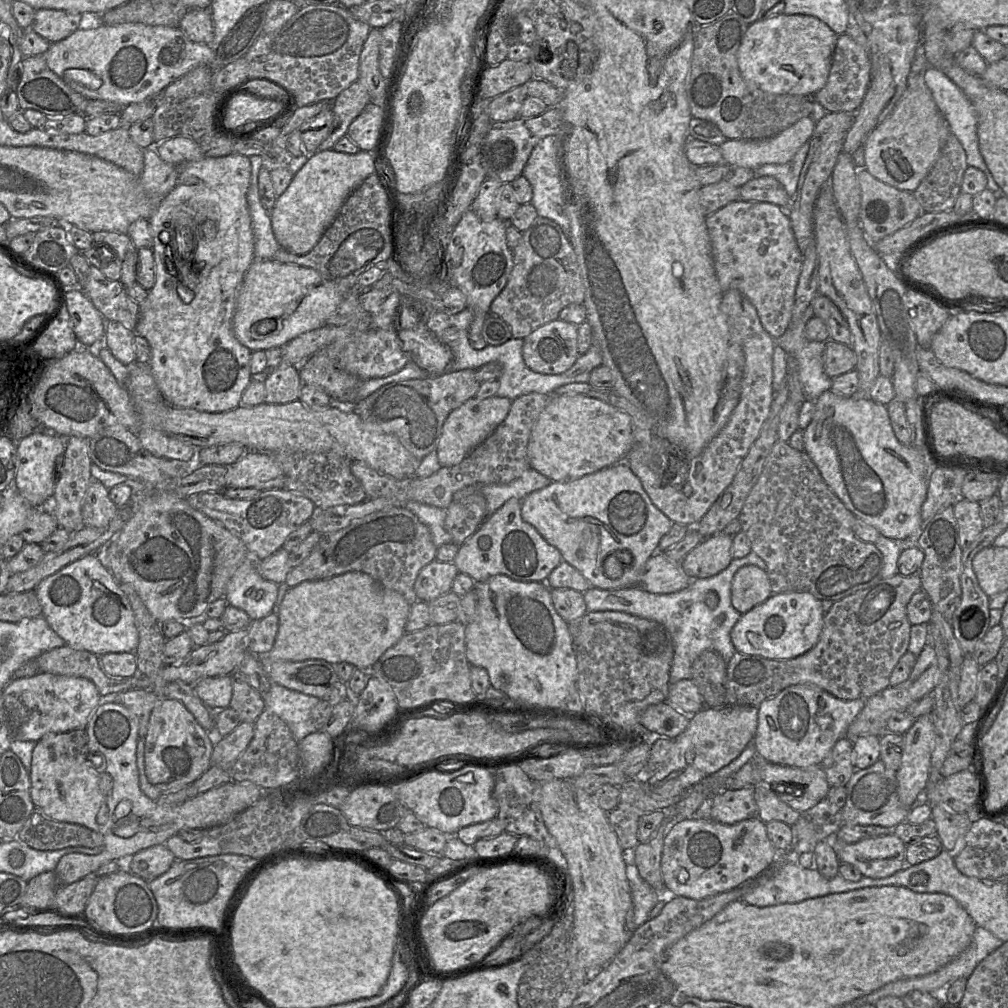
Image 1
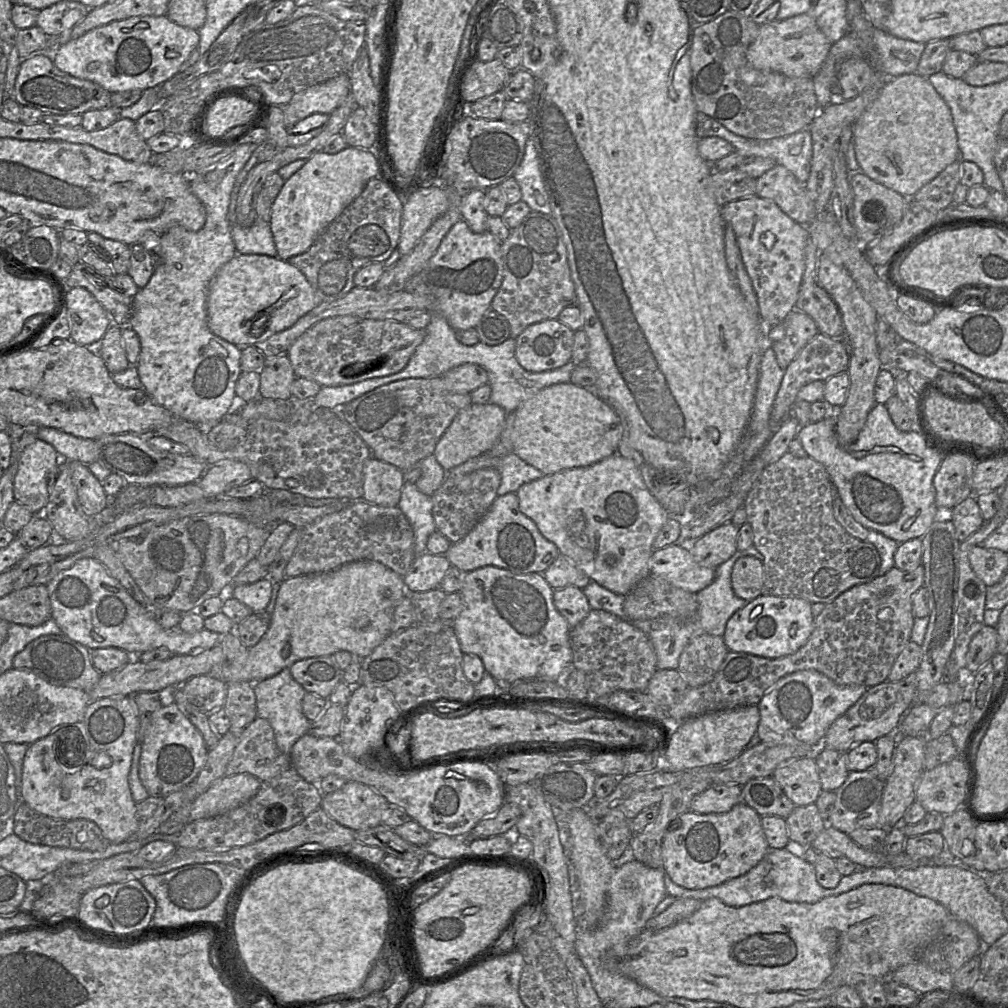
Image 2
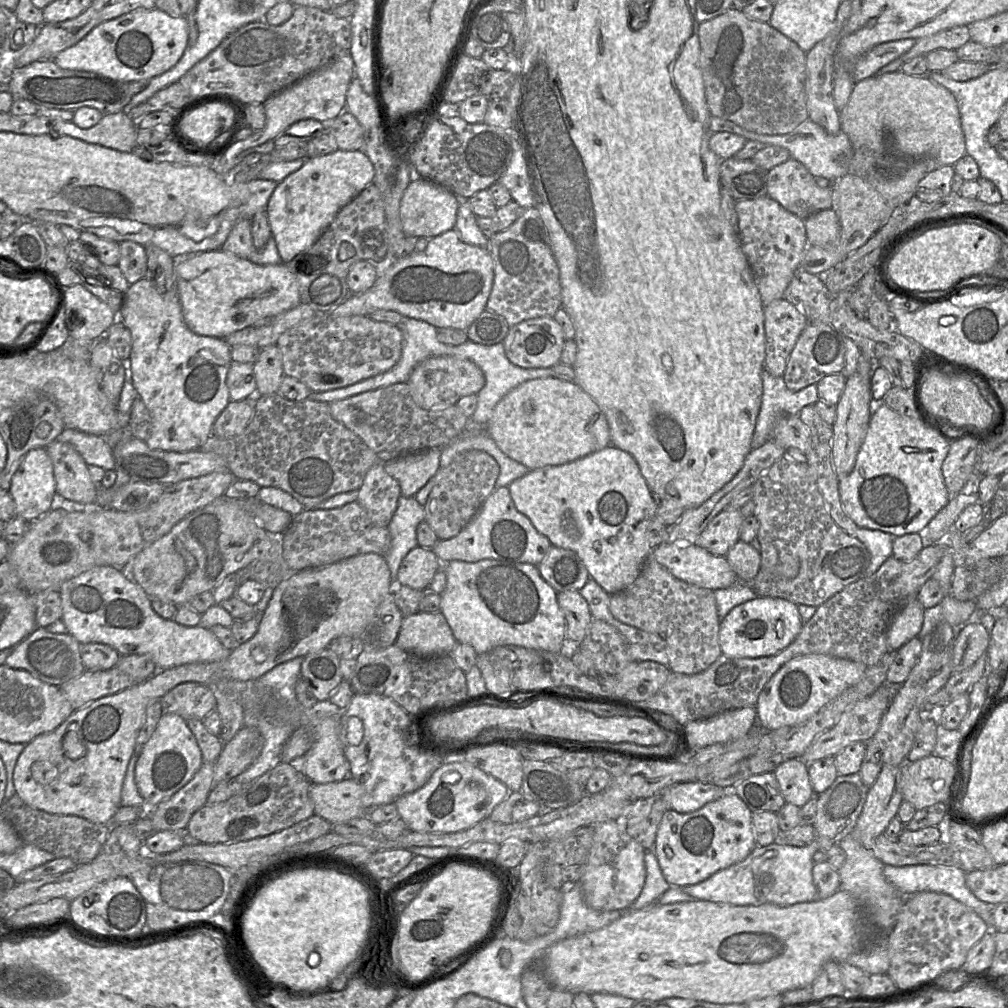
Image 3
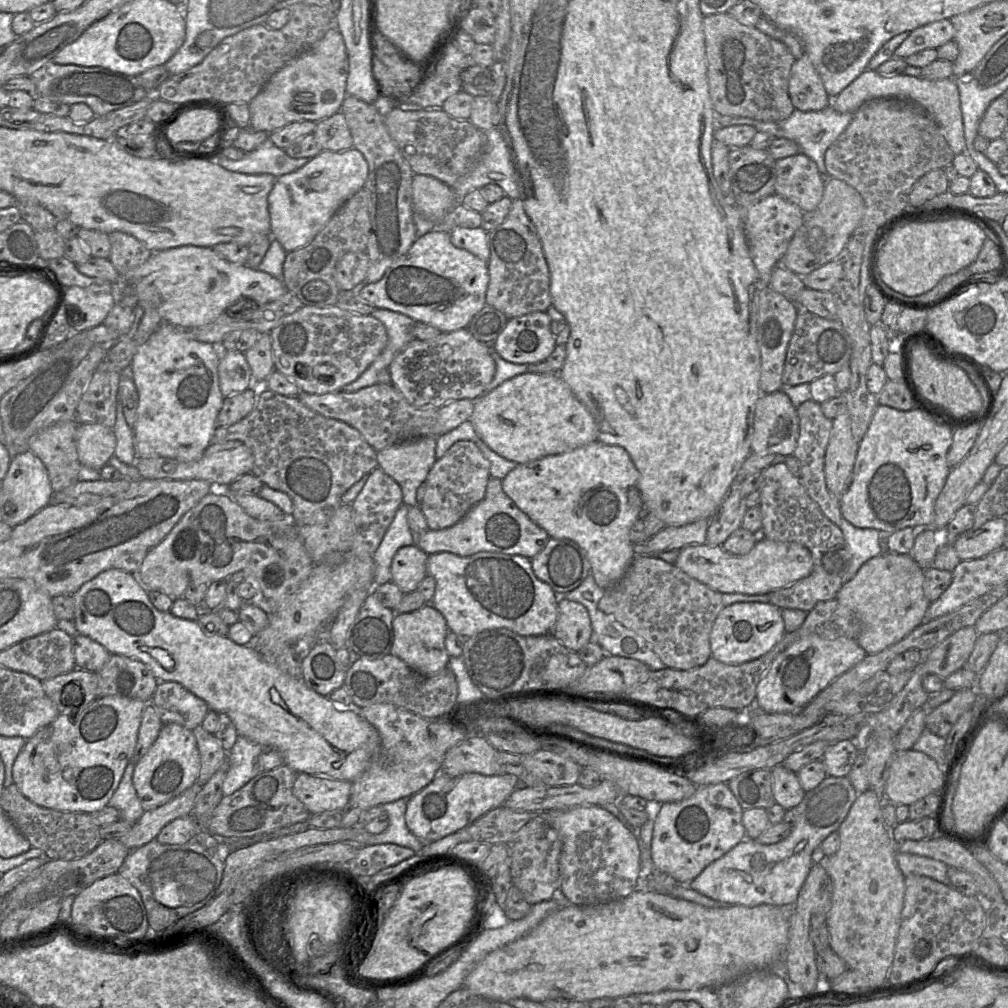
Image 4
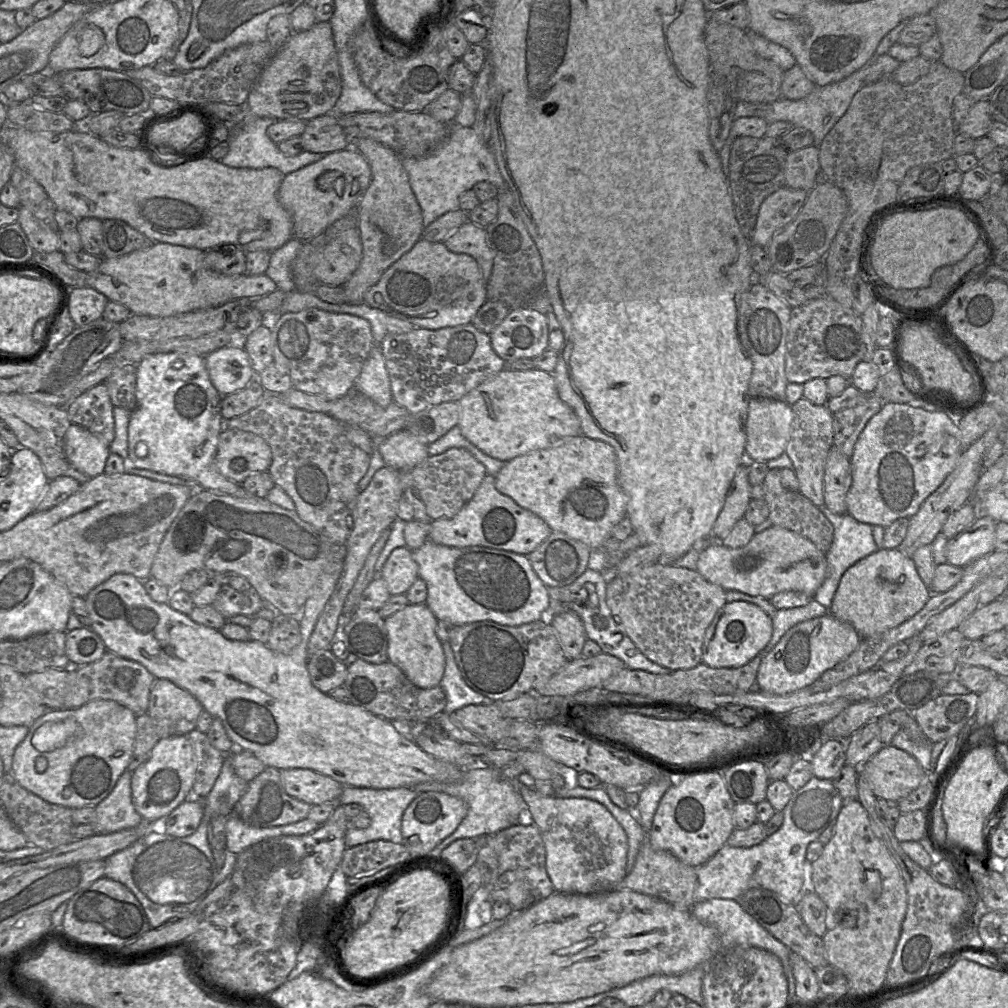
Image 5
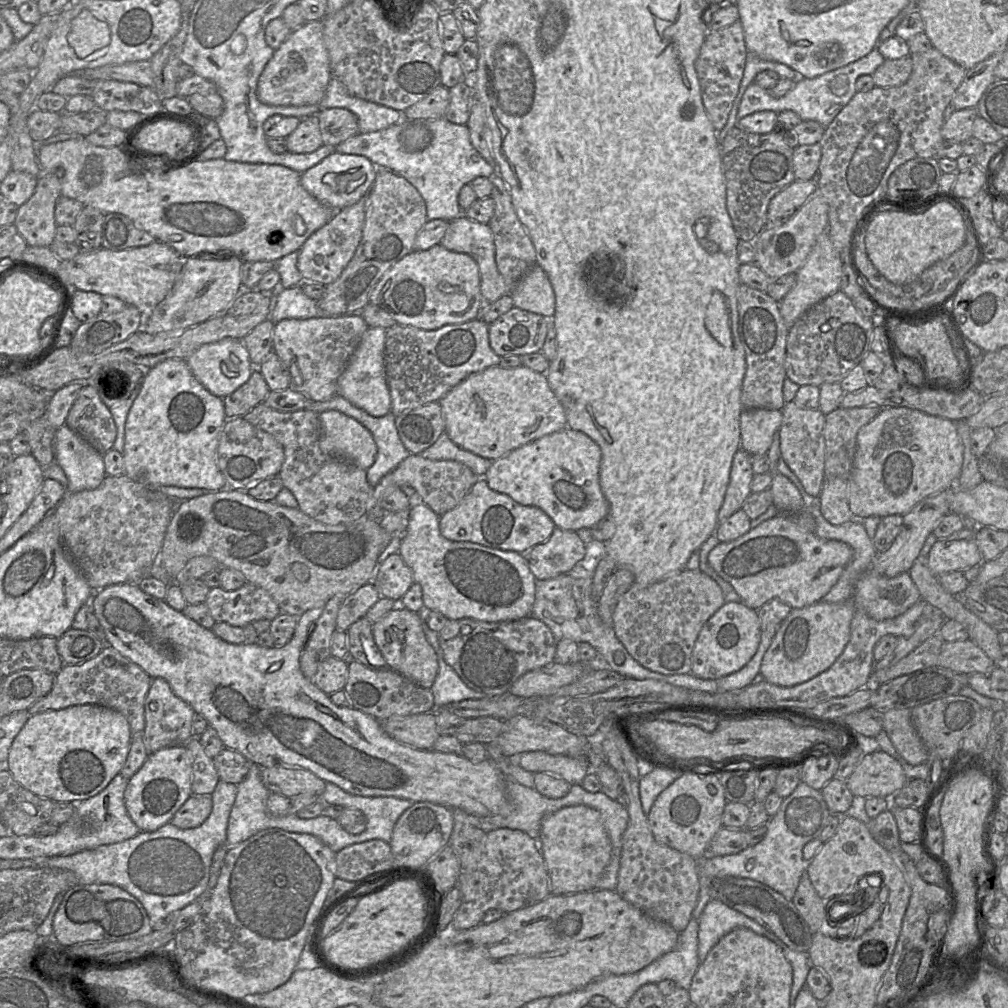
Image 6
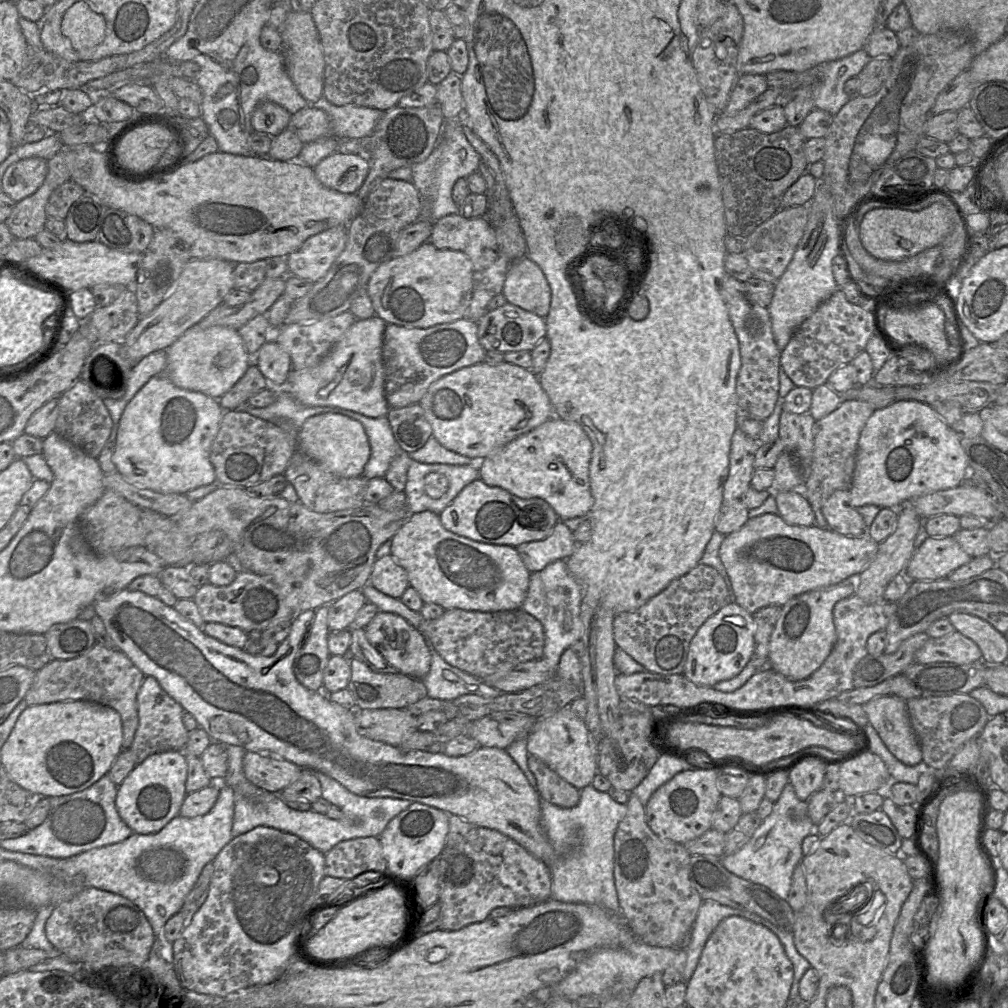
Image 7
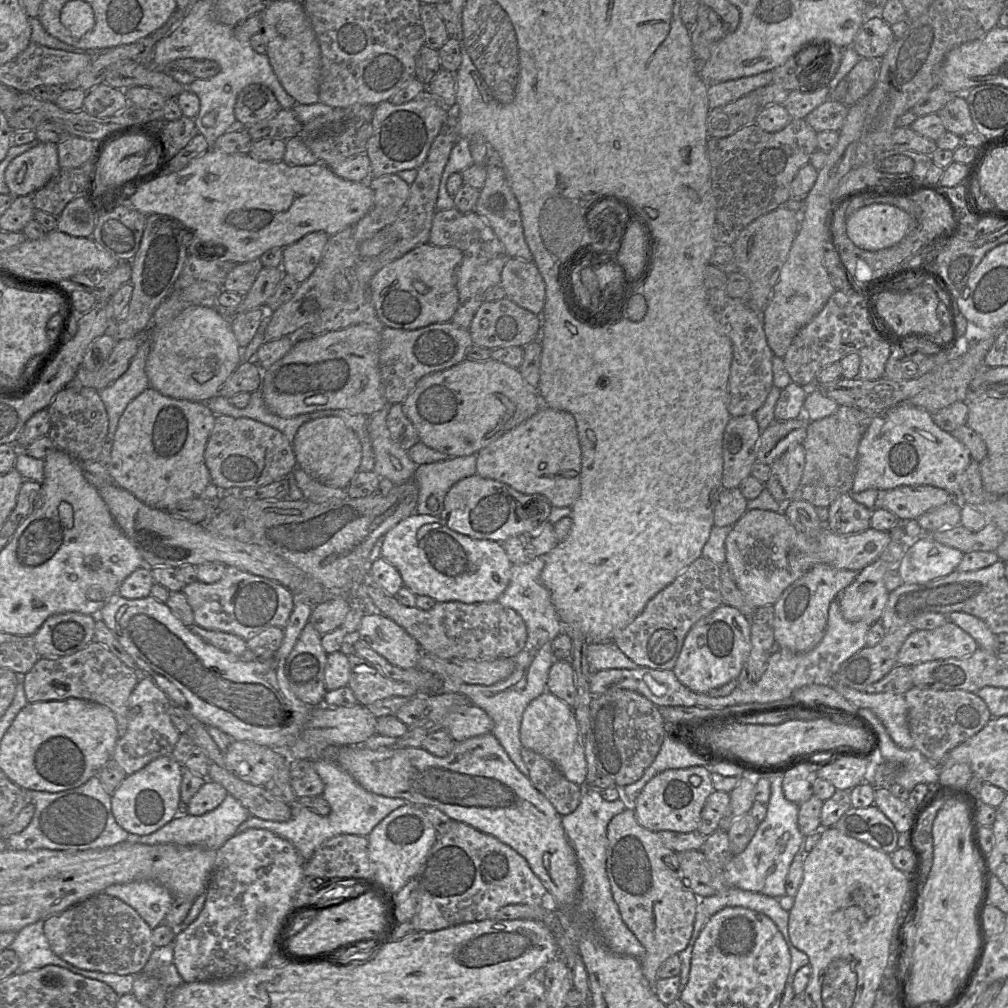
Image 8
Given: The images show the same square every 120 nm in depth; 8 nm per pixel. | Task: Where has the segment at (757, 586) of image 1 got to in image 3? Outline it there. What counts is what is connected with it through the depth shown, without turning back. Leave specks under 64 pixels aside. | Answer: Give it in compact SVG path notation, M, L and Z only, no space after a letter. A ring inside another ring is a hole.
M738 540L725 556L740 582L750 584L761 568L760 552L749 543Z

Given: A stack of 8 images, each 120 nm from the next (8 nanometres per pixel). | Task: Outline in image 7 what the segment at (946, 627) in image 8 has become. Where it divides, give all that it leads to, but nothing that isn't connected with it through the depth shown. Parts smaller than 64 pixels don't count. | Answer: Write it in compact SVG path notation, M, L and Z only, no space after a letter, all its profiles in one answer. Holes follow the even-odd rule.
M957 630L940 638L930 637L915 654L915 662L919 664L970 664L982 658L979 646Z

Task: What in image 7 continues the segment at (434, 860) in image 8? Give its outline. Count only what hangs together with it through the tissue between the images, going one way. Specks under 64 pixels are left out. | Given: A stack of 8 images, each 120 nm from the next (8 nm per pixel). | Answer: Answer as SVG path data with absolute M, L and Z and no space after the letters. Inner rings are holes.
M473 827L455 846L445 846L441 858L440 929L455 931L482 922L497 907L533 906L551 898L551 870L503 833Z

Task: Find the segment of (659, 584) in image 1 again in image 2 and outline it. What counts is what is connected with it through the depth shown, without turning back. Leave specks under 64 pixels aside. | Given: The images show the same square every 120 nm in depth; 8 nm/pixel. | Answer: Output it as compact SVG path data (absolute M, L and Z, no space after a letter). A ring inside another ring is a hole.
M675 543L653 551L650 574L697 594L713 582L716 571L697 563L688 546Z

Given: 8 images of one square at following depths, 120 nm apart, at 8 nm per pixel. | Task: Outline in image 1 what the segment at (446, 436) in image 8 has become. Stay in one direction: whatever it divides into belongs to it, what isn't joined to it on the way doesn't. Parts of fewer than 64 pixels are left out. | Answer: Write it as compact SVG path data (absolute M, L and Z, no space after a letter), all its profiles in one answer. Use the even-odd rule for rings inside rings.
M553 393L532 429L527 455L530 468L551 481L565 481L626 461L631 447L632 423L627 413L586 395Z

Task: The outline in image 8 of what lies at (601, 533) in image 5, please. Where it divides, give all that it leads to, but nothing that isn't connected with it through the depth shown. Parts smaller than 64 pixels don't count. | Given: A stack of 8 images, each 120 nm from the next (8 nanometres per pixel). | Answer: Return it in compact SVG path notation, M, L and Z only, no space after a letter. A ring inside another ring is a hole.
M542 406L535 414L477 453L476 473L500 481L523 494L541 494L555 507L571 507L580 495L582 453L576 420L566 411Z

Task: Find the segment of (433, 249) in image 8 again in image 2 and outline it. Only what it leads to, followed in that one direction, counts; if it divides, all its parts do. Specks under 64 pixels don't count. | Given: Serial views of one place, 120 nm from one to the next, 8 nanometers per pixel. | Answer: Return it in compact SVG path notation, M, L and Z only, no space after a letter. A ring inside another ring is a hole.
M462 218L442 239L434 255L406 283L409 293L429 300L429 312L444 317L454 330L475 328L491 307L503 280L501 241L488 230L473 232Z

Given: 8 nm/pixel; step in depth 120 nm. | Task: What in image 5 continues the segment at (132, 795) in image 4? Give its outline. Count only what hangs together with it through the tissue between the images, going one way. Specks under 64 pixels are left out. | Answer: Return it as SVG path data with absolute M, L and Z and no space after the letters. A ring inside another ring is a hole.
M124 771L109 795L95 806L93 825L97 834L108 834L138 826L144 819L136 811L131 794L132 773Z

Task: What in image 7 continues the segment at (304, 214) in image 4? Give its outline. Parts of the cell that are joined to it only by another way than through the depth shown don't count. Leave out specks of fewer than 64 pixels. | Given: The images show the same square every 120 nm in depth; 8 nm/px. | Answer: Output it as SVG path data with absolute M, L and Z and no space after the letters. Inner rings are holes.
M333 153L314 168L316 178L326 187L341 193L356 193L364 183L370 163L366 156Z

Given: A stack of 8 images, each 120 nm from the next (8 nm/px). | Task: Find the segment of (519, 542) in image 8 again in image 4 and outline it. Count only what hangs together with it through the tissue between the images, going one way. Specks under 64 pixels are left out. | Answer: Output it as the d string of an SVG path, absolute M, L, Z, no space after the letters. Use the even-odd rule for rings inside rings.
M550 538L545 548L531 559L535 576L548 584L555 594L565 594L577 588L590 573L590 564L584 550L567 539Z

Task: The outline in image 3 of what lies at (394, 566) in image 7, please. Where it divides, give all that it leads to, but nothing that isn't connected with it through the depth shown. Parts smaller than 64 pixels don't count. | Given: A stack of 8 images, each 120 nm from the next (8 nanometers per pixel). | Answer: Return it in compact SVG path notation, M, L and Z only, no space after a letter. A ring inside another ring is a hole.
M417 546L402 560L397 581L403 586L423 591L442 567L443 563L432 549Z

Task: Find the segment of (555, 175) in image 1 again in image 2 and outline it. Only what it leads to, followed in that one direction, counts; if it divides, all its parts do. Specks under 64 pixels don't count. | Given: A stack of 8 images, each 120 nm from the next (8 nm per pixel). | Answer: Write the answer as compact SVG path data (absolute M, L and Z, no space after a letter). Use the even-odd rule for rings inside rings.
M531 135L528 138L523 159L512 177L520 187L522 200L532 211L551 214L534 136Z

